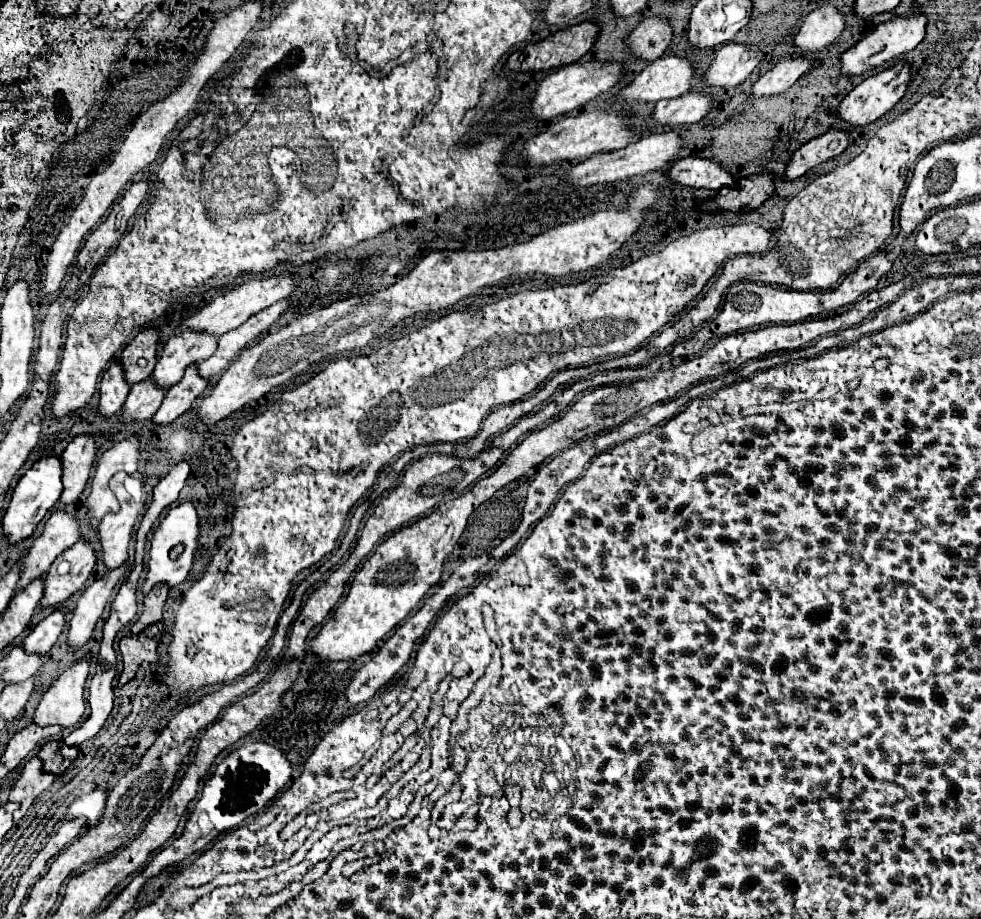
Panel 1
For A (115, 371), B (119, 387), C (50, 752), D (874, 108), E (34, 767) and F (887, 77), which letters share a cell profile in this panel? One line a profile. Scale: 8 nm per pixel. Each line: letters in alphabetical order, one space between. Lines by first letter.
A B
C
D F
E

